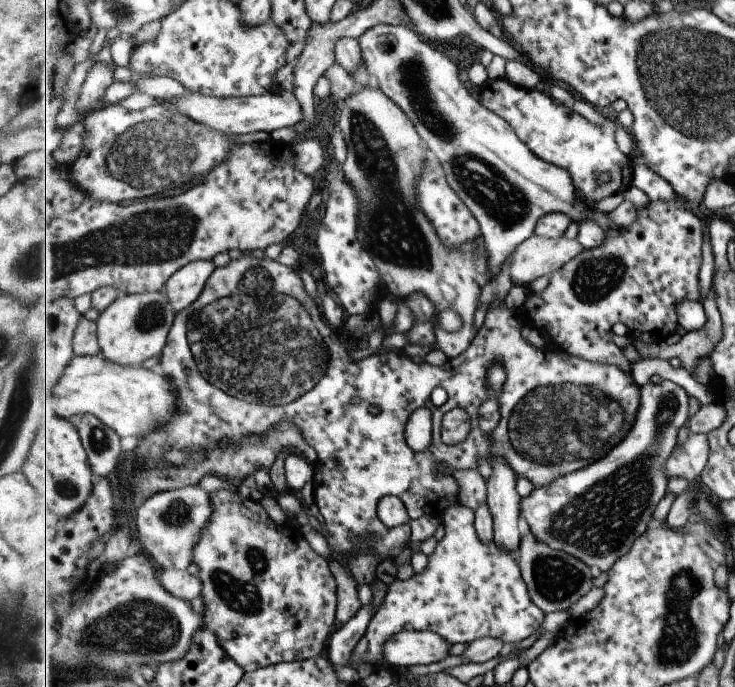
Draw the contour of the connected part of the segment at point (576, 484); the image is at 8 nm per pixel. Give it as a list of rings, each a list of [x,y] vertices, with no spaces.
[[[670,379],[663,380],[660,384],[649,382],[642,387],[641,393],[642,404],[637,422],[617,447],[601,460],[596,460],[595,464],[562,476],[546,487],[536,488],[526,499],[522,498],[520,504],[523,526],[531,531],[537,540],[551,545],[555,550],[569,553],[589,566],[597,566],[606,573],[620,558],[631,552],[637,539],[648,531],[655,508],[663,500],[669,486],[667,463],[677,446],[679,430],[687,426],[690,419],[690,393],[682,384],[673,384]]]

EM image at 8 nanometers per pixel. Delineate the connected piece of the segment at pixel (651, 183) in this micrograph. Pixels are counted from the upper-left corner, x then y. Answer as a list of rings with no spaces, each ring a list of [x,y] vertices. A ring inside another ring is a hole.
[[[637,165],[634,167],[634,186],[641,189],[651,201],[673,201],[677,194],[673,185],[665,178],[660,177],[654,170],[647,165]]]

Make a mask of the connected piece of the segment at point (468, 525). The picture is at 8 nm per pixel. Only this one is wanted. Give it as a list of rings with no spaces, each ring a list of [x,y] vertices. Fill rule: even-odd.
[[[461,504],[453,505],[447,508],[443,515],[445,534],[438,542],[436,551],[428,558],[427,568],[421,574],[413,574],[406,581],[397,579],[387,588],[387,593],[377,608],[378,611],[369,623],[366,635],[353,651],[349,665],[357,669],[361,664],[372,667],[381,662],[384,659],[387,641],[403,631],[433,631],[452,645],[458,642],[463,644],[466,642],[469,645],[483,637],[493,637],[501,639],[507,647],[529,638],[535,630],[542,628],[547,614],[531,598],[530,589],[523,578],[517,557],[509,550],[501,548],[494,540],[491,543],[484,543],[479,538],[475,526],[476,511],[472,508]]]

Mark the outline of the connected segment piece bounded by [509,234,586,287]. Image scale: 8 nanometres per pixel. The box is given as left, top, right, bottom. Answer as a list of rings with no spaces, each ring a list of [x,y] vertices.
[[[537,234],[531,236],[517,247],[511,259],[509,274],[512,283],[527,287],[545,274],[553,275],[585,249],[582,242],[566,234],[558,239],[548,239]]]

